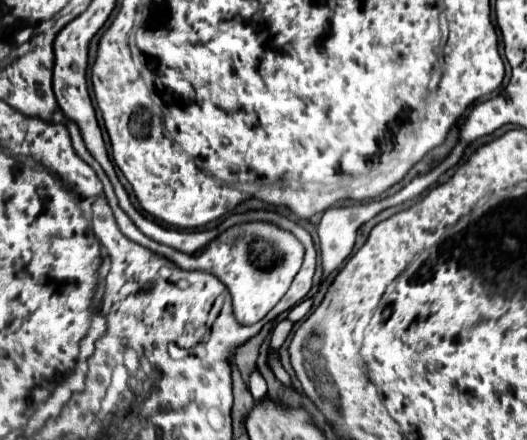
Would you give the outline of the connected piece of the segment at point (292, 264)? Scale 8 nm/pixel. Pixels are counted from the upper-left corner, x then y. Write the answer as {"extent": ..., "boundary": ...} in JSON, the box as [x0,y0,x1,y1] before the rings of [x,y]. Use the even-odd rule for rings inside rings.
{"extent":[69,124,303,324],"boundary":[[[69,124],[71,126],[71,140],[73,140],[73,148],[77,152],[77,156],[81,160],[85,160],[99,176],[99,180],[103,182],[103,188],[105,188],[105,196],[109,200],[109,206],[115,214],[115,220],[117,220],[117,226],[119,230],[133,242],[149,248],[151,252],[157,252],[159,256],[171,260],[173,264],[177,264],[179,268],[183,270],[199,270],[199,272],[209,272],[213,276],[217,276],[229,290],[231,298],[233,298],[233,312],[235,312],[235,318],[239,324],[255,324],[259,322],[261,318],[265,318],[265,314],[285,296],[285,292],[289,290],[295,274],[299,272],[301,268],[301,262],[303,262],[303,246],[301,242],[291,234],[291,232],[285,232],[273,224],[265,224],[265,222],[249,222],[249,224],[239,224],[239,226],[233,226],[229,228],[227,232],[223,232],[221,236],[217,236],[211,244],[207,244],[203,250],[195,252],[195,254],[183,254],[183,252],[177,252],[169,246],[163,246],[163,244],[157,244],[153,240],[149,240],[145,234],[141,234],[137,230],[137,226],[129,220],[129,216],[119,208],[117,204],[117,198],[115,198],[115,192],[113,192],[113,186],[109,182],[109,178],[105,176],[103,168],[97,164],[97,160],[87,152],[83,140],[81,140],[81,134],[79,130],[75,128],[75,124]],[[259,244],[267,246],[267,248],[275,248],[275,264],[267,266],[267,268],[261,268],[257,258],[253,258],[253,252],[259,248]]]}

